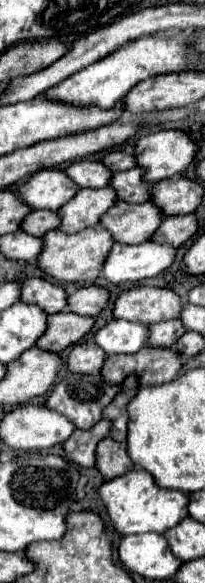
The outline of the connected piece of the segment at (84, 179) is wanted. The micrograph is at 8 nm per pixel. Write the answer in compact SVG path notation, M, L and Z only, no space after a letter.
M91 160L73 162L63 172L81 188L105 188L113 176L113 172L107 170L101 162Z

